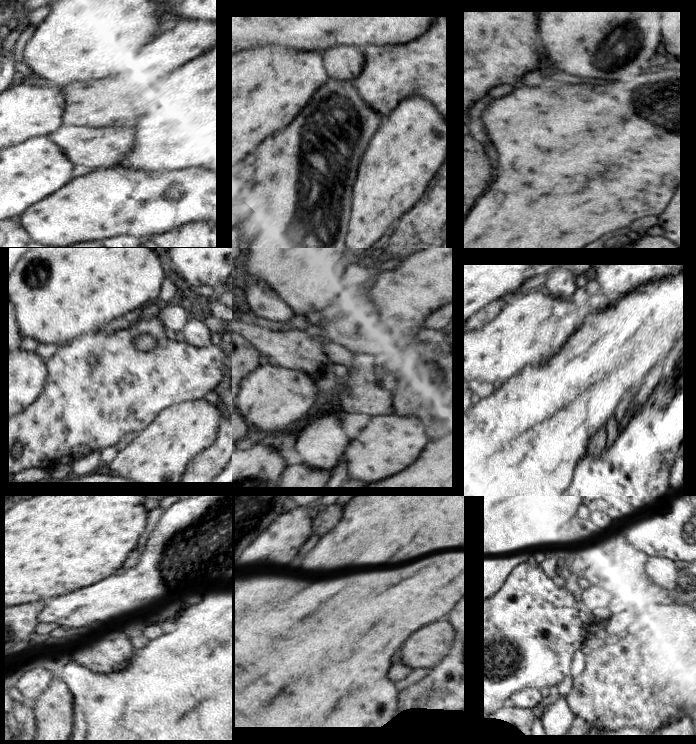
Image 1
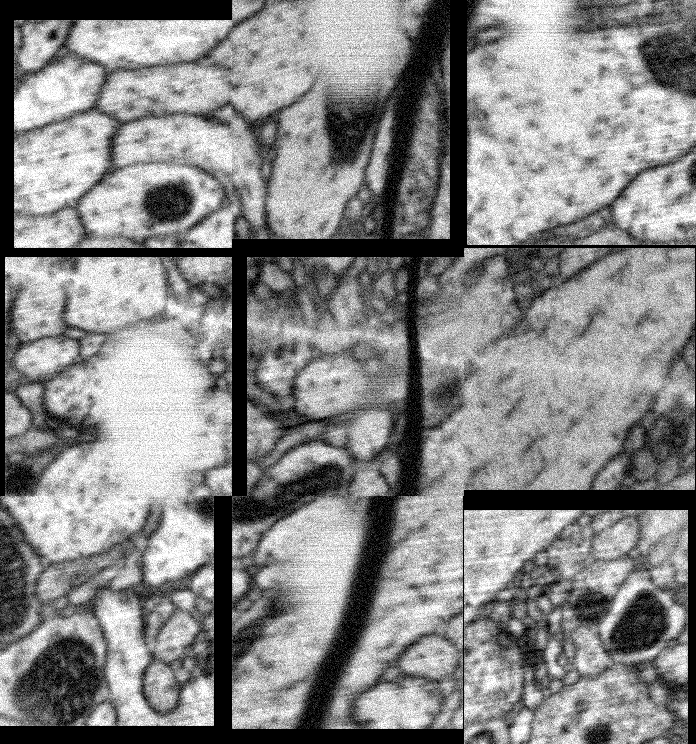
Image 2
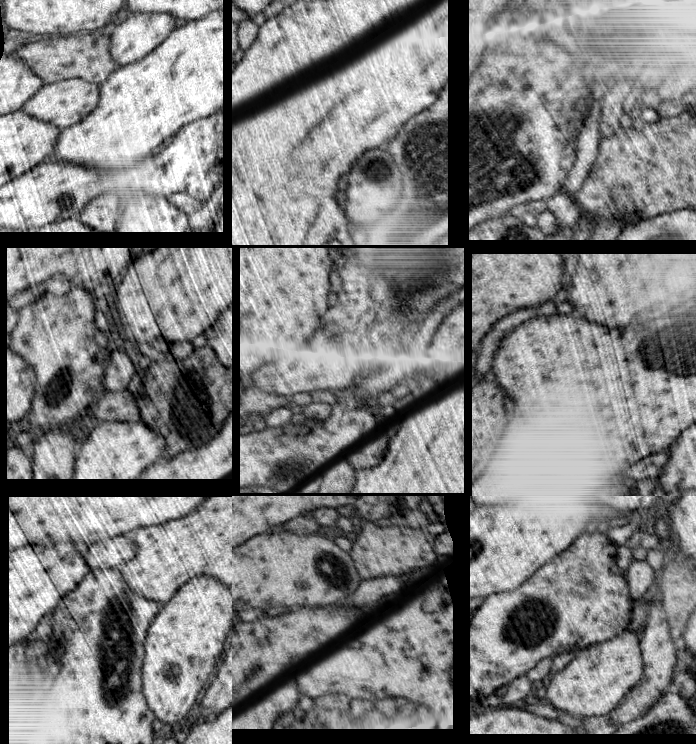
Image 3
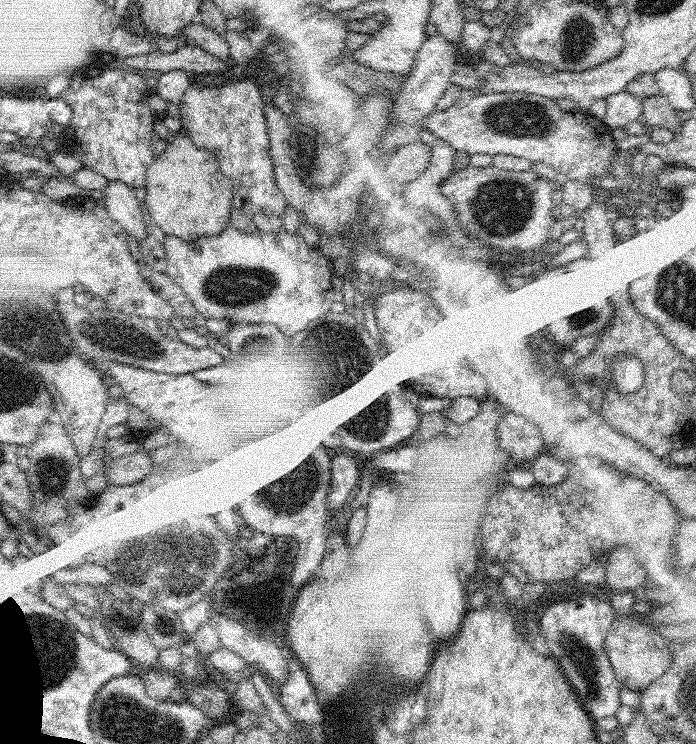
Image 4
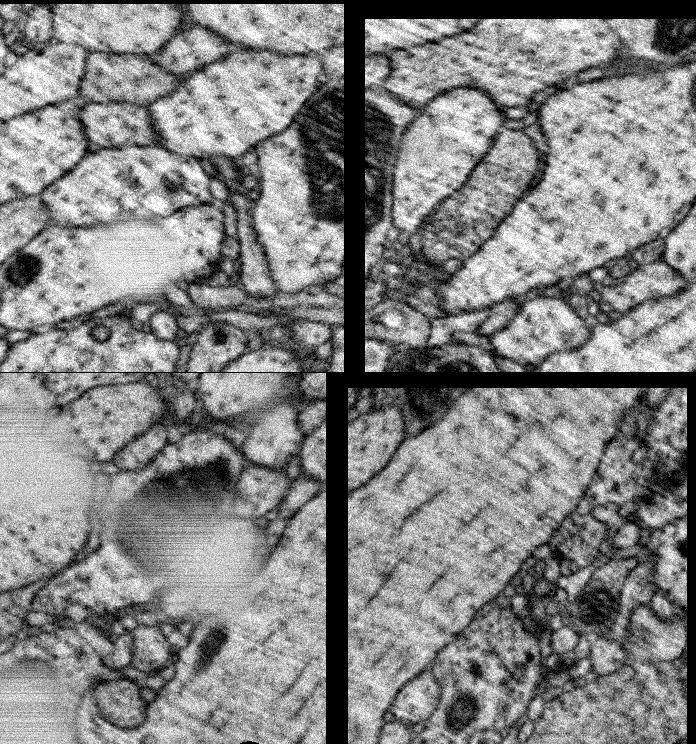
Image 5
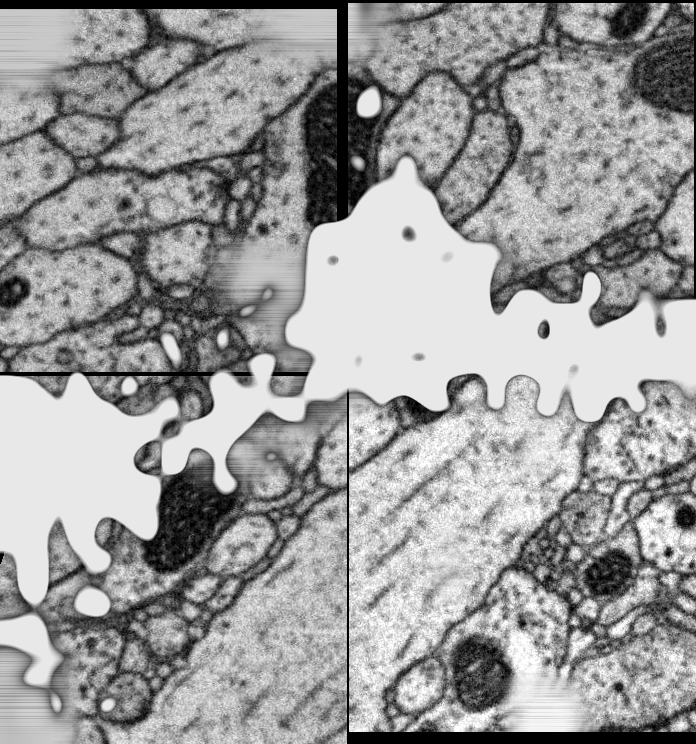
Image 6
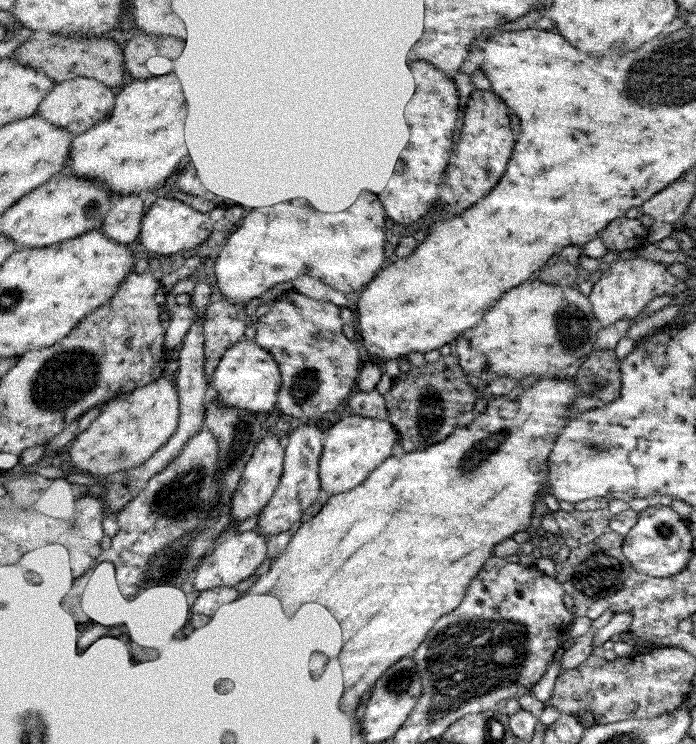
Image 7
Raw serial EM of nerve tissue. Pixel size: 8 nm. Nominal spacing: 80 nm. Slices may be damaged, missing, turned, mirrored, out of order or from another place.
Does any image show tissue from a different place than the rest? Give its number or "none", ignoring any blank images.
4

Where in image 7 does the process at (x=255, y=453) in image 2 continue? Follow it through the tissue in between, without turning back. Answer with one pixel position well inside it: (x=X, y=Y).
(x=130, y=430)

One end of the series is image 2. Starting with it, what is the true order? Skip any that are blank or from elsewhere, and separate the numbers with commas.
2, 5, 1, 6, 3, 7

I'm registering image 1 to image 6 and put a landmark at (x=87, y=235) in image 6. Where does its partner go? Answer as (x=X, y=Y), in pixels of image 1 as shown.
(x=82, y=236)

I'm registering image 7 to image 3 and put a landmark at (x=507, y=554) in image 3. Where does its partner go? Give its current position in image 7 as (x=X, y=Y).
(x=50, y=302)

